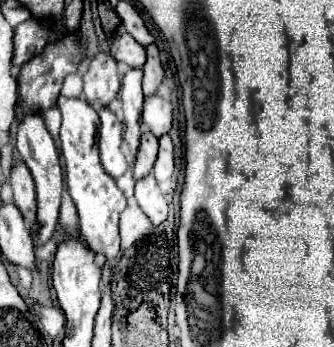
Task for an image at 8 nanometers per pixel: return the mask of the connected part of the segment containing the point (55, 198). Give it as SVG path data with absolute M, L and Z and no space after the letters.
M29 112L17 122L17 150L21 154L21 160L27 164L27 168L33 174L35 180L35 190L37 190L37 222L39 222L39 232L35 238L35 246L45 244L57 226L59 218L59 202L61 202L61 190L63 190L63 174L59 166L59 154L55 148L55 140L51 138L43 114L41 112Z

